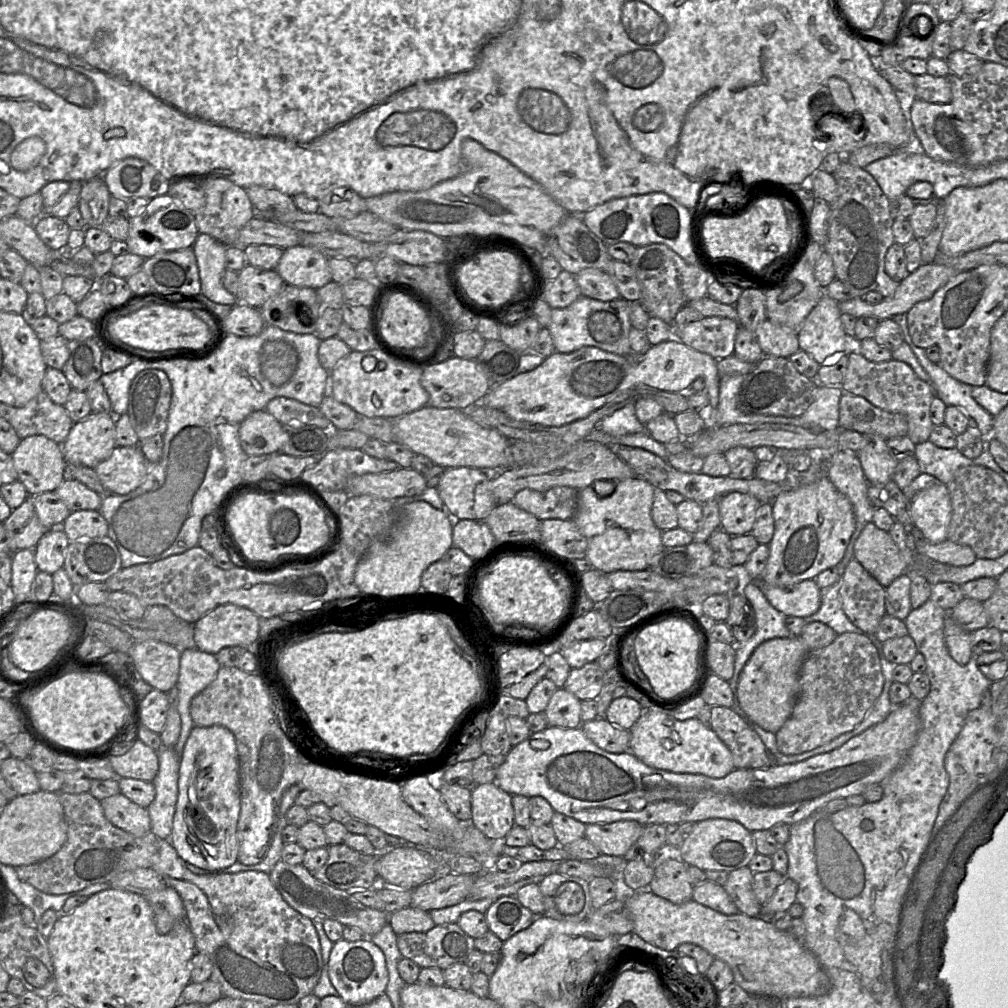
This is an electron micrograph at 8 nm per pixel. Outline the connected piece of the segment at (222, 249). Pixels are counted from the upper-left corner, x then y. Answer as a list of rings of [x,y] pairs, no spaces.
[[[199,234],[193,245],[201,282],[201,294],[218,304],[236,306],[239,302],[223,286],[226,271],[226,248],[224,244],[207,234]]]

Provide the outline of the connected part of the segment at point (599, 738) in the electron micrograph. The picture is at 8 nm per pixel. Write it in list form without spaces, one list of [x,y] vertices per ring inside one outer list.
[[[606,718],[583,722],[581,728],[595,745],[607,752],[618,754],[629,750],[629,730],[611,724]]]

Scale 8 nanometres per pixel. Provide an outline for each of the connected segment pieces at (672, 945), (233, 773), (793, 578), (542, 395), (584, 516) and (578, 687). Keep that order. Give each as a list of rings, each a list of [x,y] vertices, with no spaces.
[[[648,888],[638,892],[623,892],[624,905],[633,921],[633,931],[644,941],[666,951],[673,951],[683,943],[696,944],[716,959],[727,963],[734,976],[734,982],[751,996],[775,998],[790,994],[799,997],[820,996],[831,989],[831,981],[815,957],[787,931],[777,929],[770,919],[763,916],[751,917],[743,913],[732,915],[721,914],[694,900],[682,904],[674,904],[669,900],[655,895]]]
[[[194,726],[180,759],[171,845],[185,862],[206,871],[223,871],[238,861],[239,815],[239,760],[233,733],[223,726]]]
[[[825,476],[819,481],[779,494],[772,502],[774,535],[769,546],[769,558],[760,578],[764,585],[788,588],[803,580],[815,579],[822,571],[834,567],[843,558],[855,531],[855,516],[849,499],[837,490]]]
[[[676,337],[651,345],[645,354],[617,355],[584,346],[571,353],[554,352],[529,372],[493,387],[480,402],[518,421],[544,427],[559,427],[586,418],[593,411],[635,386],[650,386],[679,393],[697,378],[703,378],[712,407],[719,403],[720,373],[715,358],[699,352]]]
[[[639,476],[619,480],[615,492],[607,498],[598,497],[592,485],[578,490],[577,507],[572,520],[587,539],[585,557],[591,562],[594,569],[604,574],[618,570],[648,569],[653,563],[653,559],[663,551],[664,545],[661,537],[663,531],[657,528],[651,516],[654,491],[655,487]]]
[[[596,662],[570,670],[563,686],[581,701],[595,699],[602,687],[605,671]]]

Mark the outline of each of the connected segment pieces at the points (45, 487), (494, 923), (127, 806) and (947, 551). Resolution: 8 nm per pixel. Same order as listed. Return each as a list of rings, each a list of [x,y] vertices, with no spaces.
[[[45,436],[21,439],[11,457],[17,480],[24,485],[29,496],[55,492],[68,478],[62,446]]]
[[[503,896],[489,907],[485,918],[489,930],[505,942],[519,931],[528,928],[535,915],[523,906],[516,896]]]
[[[121,793],[100,801],[104,816],[114,826],[135,837],[143,837],[150,832],[150,817],[143,808]]]
[[[948,539],[941,543],[926,542],[923,545],[918,545],[915,553],[952,566],[969,566],[977,559],[974,551],[969,546],[956,544]]]

